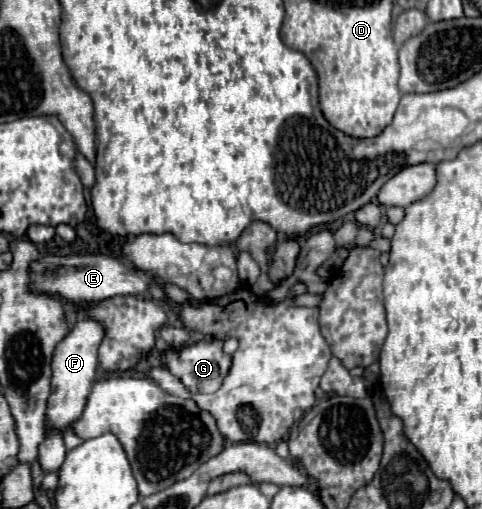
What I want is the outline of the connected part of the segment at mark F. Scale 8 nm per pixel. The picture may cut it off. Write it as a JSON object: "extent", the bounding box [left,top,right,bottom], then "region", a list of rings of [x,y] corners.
{"extent":[46,320,104,432],"region":[[[82,320],[78,322],[72,332],[56,346],[54,350],[54,360],[52,360],[52,394],[48,398],[48,408],[46,408],[46,432],[54,430],[64,430],[70,428],[76,420],[80,420],[88,392],[92,390],[94,376],[96,376],[96,350],[102,342],[104,336],[104,326],[94,320]]]}

